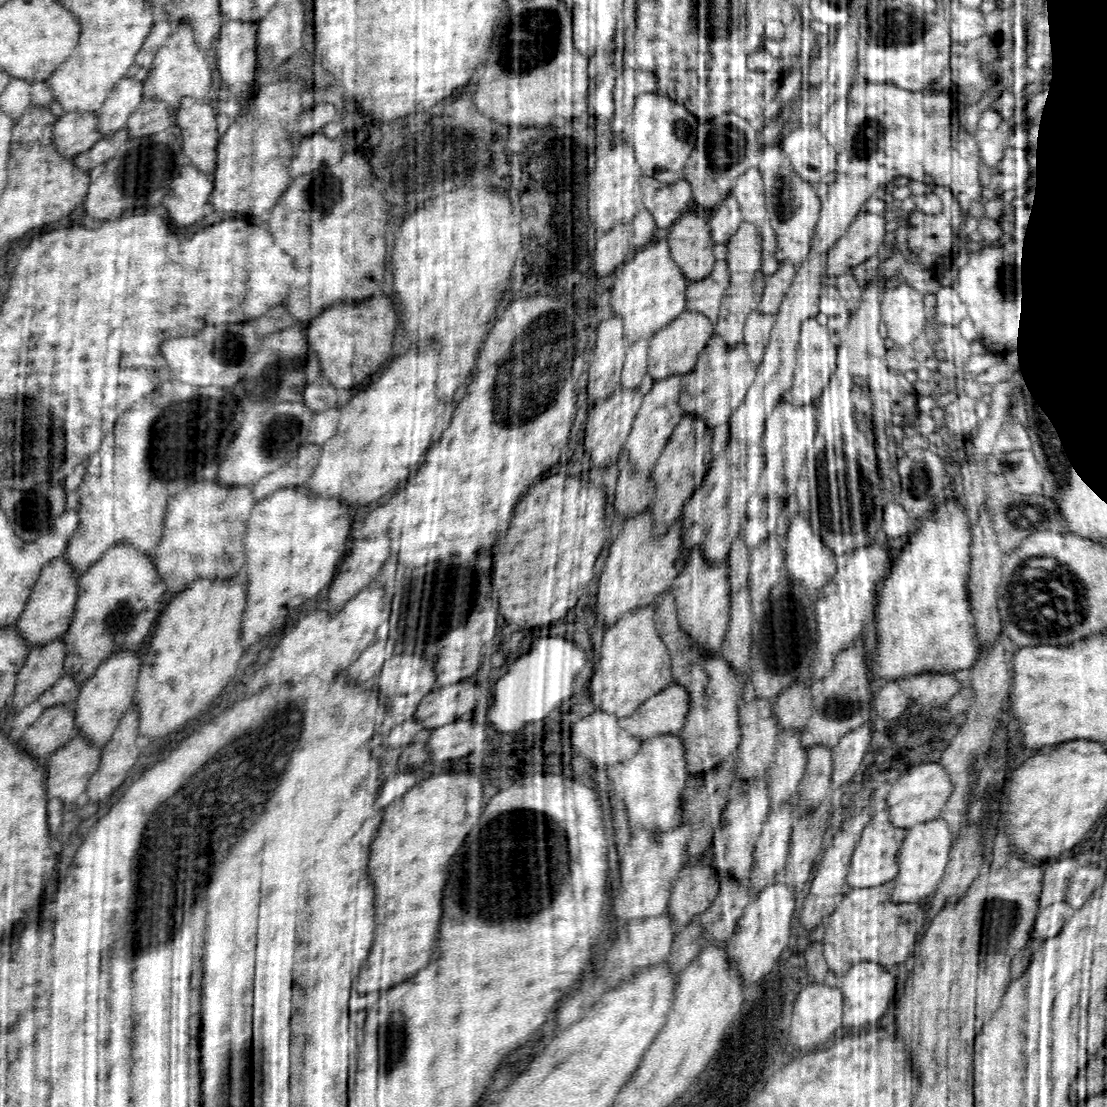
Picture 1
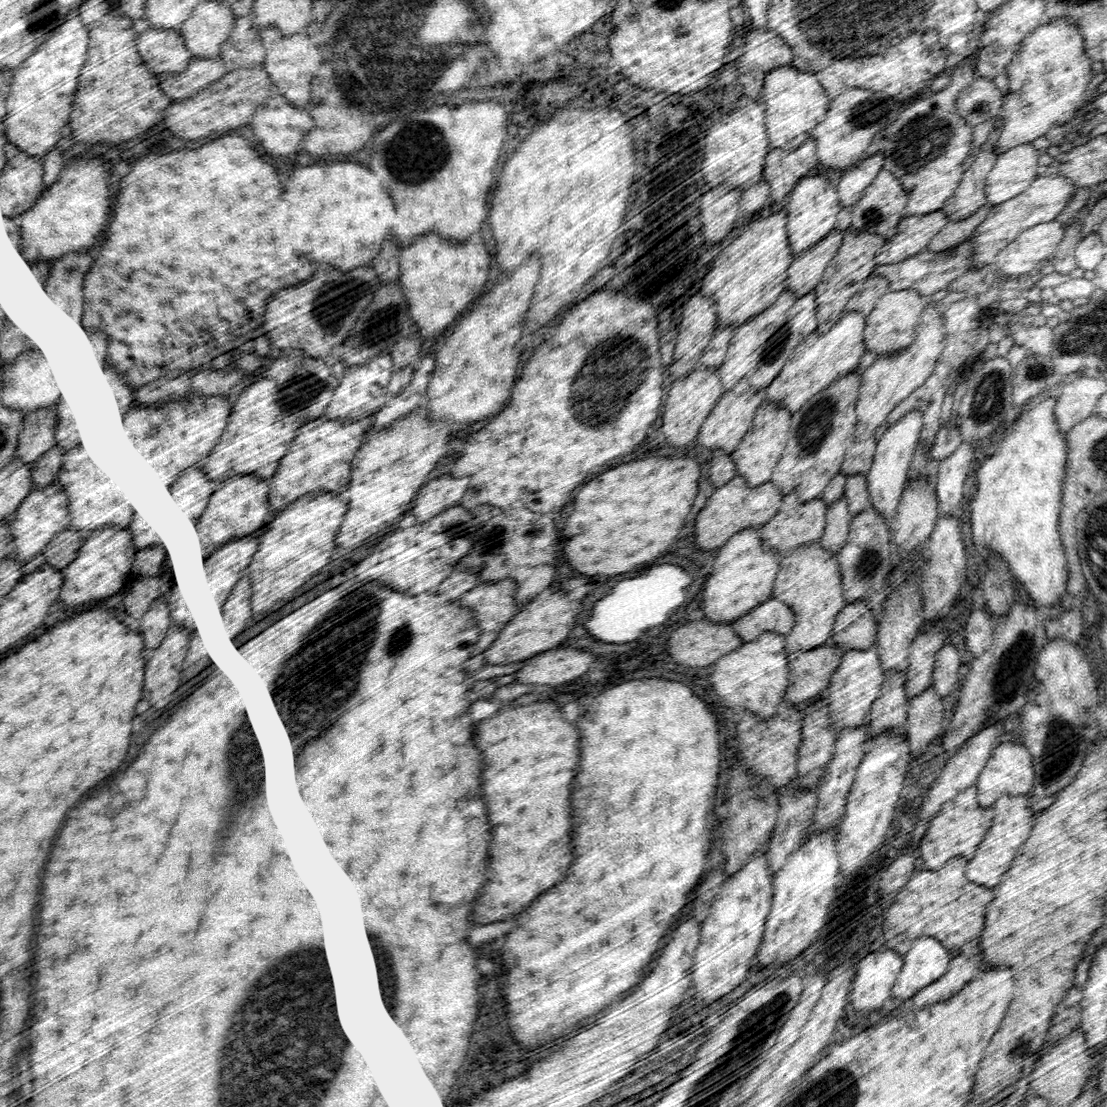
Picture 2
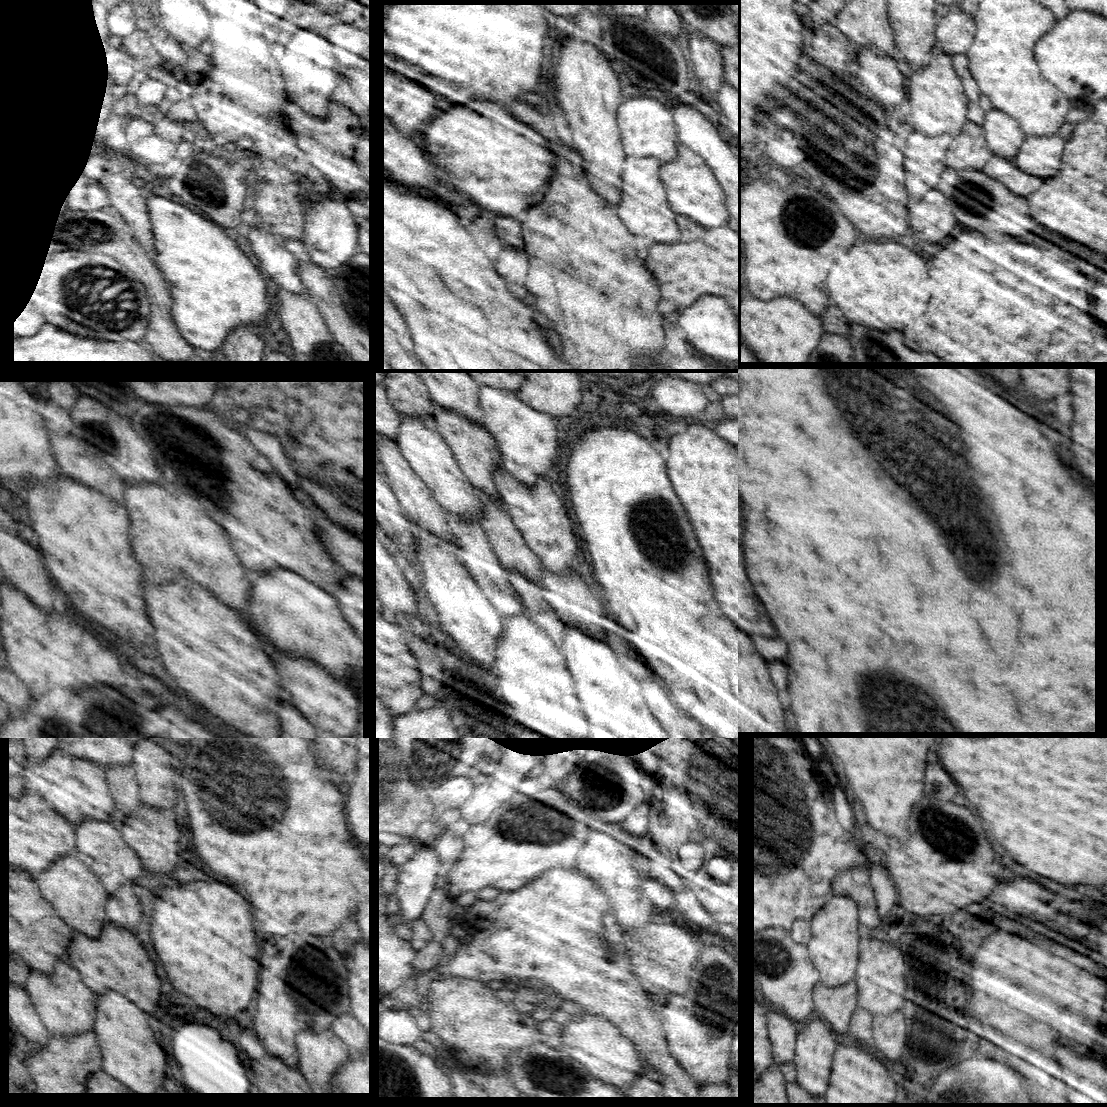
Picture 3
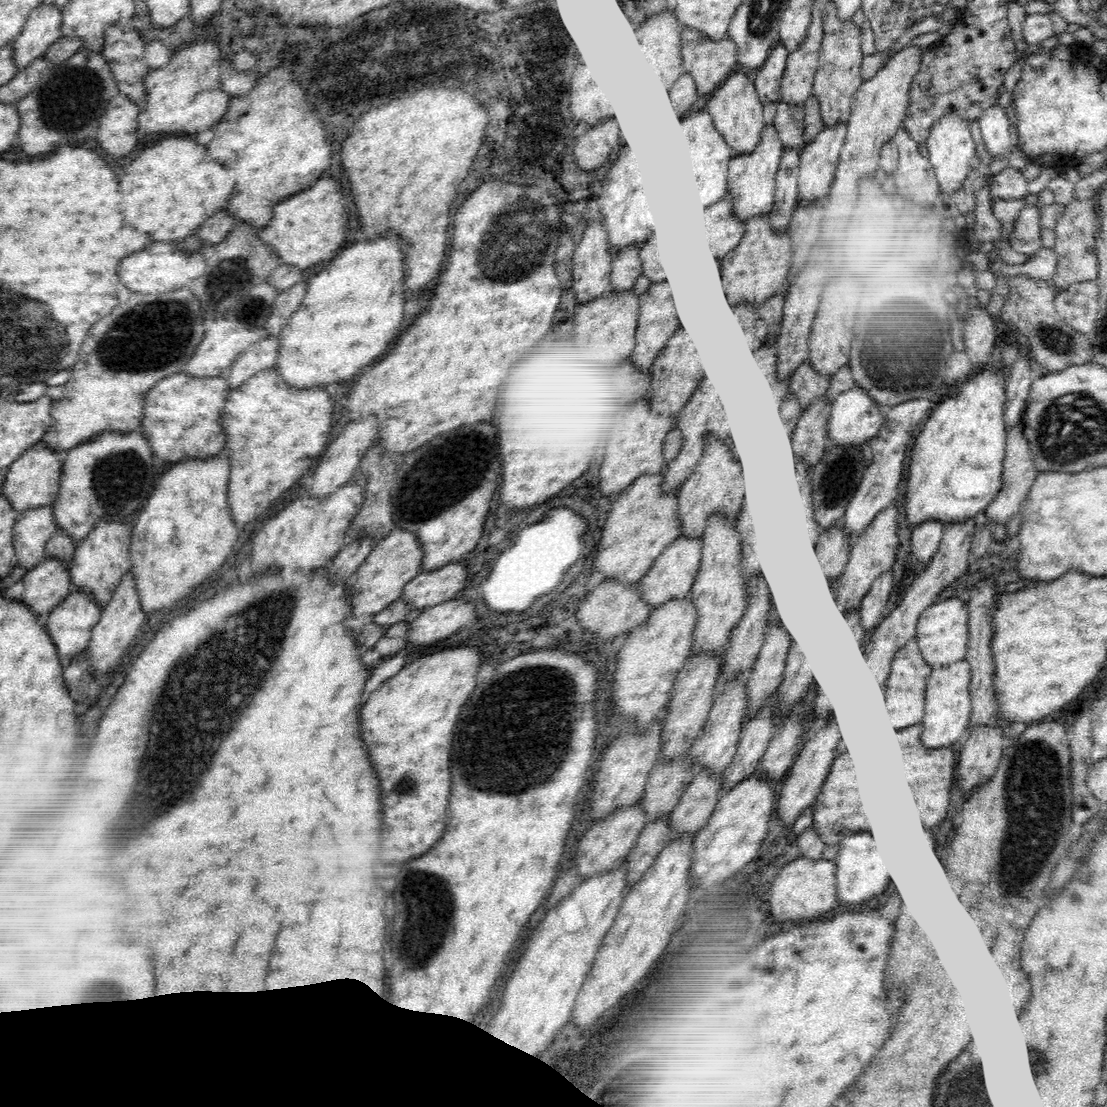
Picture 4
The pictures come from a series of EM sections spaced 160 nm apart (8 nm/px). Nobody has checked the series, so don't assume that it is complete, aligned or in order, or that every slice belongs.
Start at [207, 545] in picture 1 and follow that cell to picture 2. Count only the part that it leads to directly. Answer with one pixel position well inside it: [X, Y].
[322, 453]

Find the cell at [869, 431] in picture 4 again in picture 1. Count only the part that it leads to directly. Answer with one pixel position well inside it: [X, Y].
[805, 558]

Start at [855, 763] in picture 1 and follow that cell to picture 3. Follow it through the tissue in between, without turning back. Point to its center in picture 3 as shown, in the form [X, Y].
[707, 66]

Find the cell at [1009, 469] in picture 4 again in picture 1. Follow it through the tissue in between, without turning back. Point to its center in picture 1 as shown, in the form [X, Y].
[986, 570]

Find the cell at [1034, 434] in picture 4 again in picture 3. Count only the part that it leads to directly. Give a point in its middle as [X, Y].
[45, 291]

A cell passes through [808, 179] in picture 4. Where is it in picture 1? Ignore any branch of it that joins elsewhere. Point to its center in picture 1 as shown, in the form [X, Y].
[776, 287]

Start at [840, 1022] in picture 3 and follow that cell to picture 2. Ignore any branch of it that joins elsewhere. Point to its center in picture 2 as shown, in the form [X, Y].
[786, 168]

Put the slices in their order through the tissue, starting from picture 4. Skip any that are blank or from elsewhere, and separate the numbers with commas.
4, 1, 3, 2

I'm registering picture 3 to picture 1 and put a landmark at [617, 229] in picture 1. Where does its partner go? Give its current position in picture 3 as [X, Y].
[892, 1035]

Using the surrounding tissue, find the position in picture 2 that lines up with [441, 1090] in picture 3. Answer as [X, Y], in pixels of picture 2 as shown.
[1100, 229]

